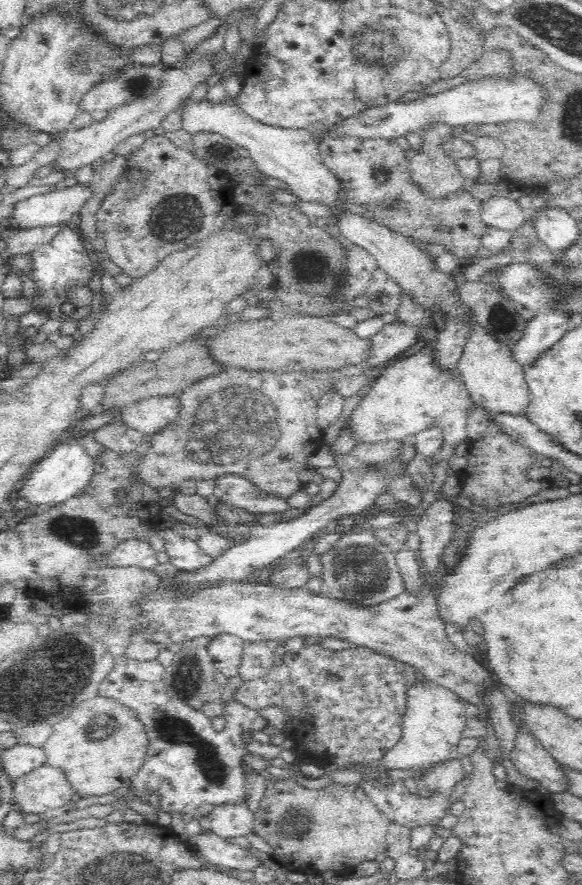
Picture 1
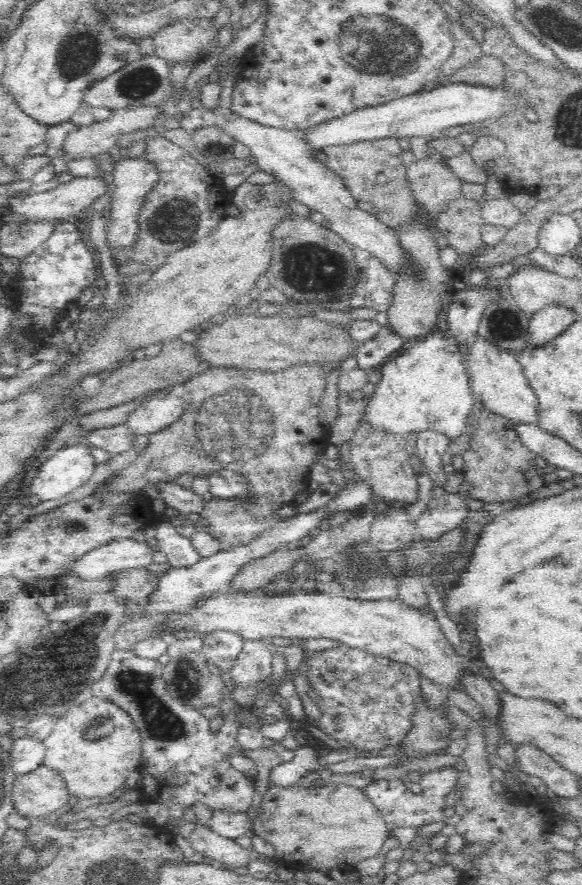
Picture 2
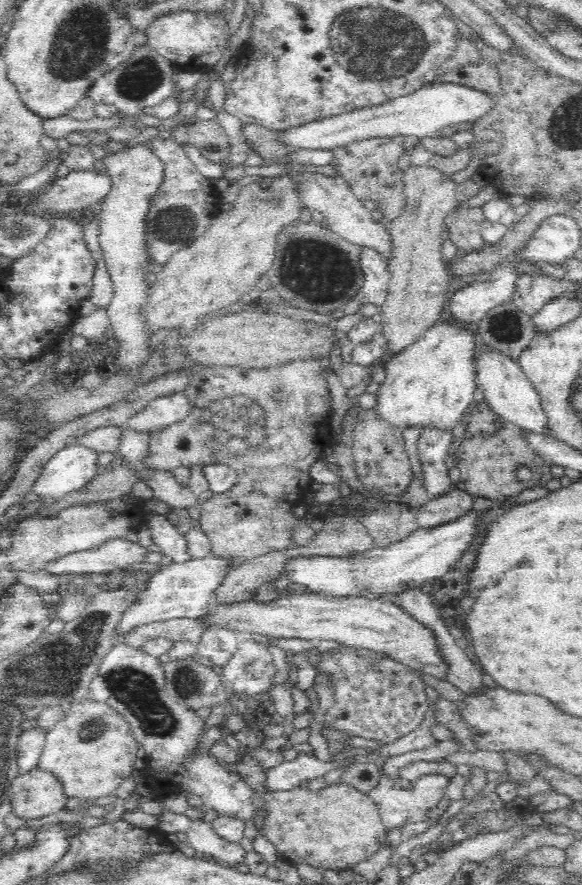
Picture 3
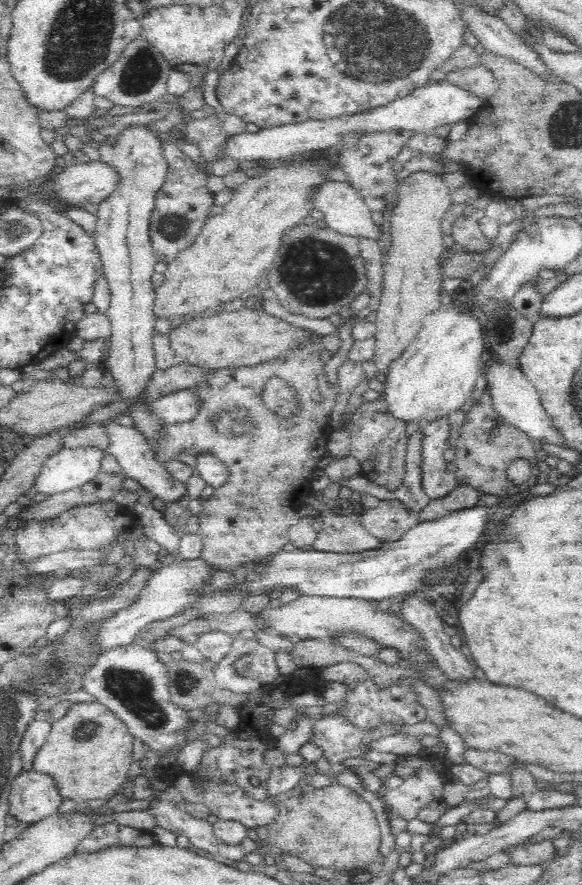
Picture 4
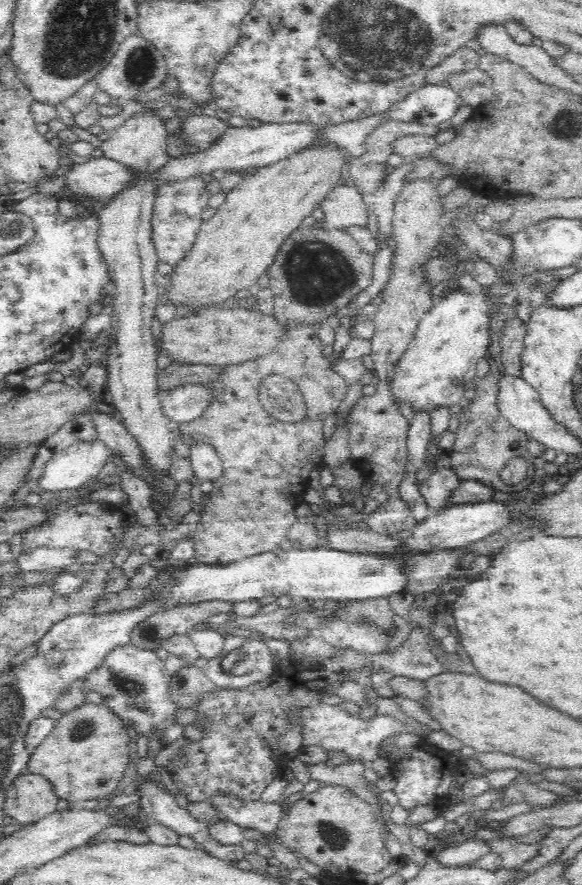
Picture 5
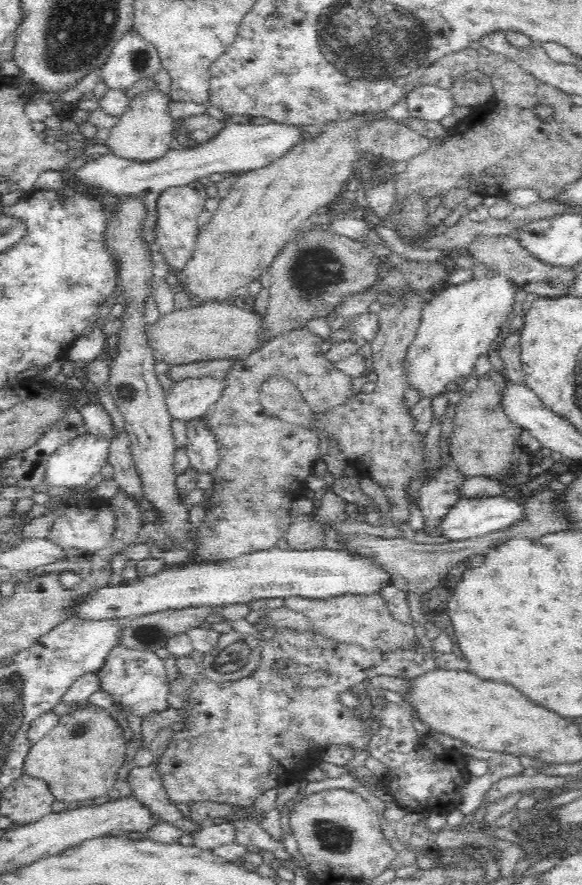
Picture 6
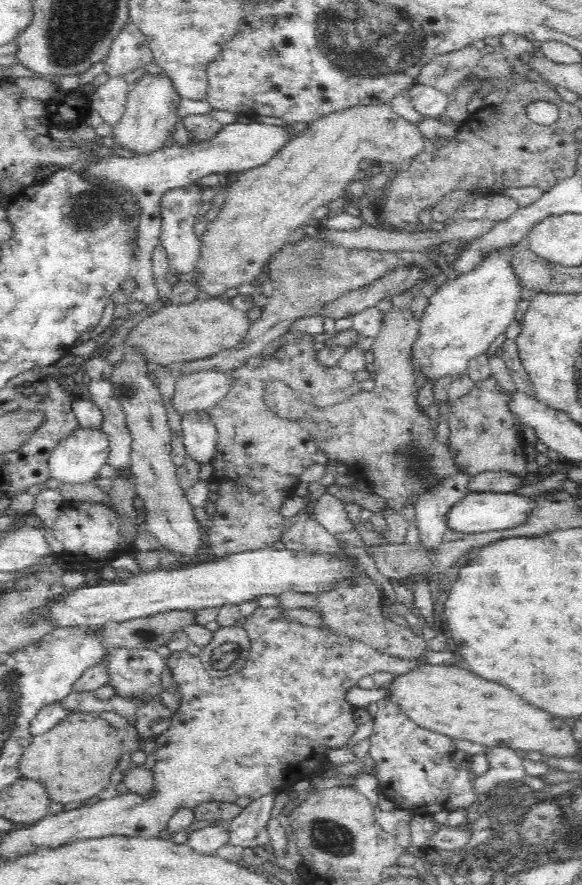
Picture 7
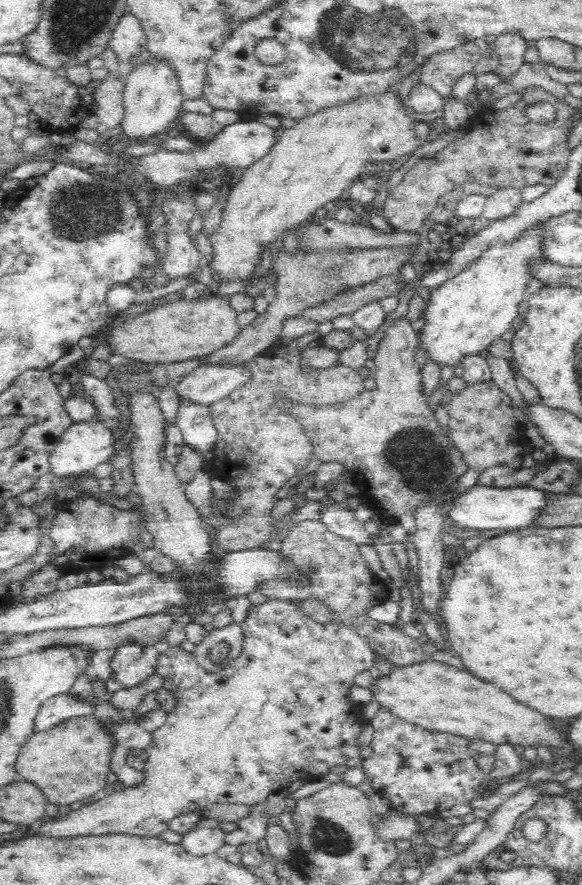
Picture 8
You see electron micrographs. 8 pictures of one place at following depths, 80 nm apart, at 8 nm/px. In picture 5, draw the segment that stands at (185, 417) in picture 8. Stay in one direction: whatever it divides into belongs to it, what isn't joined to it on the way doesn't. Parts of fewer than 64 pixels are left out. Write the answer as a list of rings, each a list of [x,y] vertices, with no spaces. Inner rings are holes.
[[[210,445],[191,447],[189,457],[196,480],[208,480],[208,482],[215,484],[224,477],[225,469],[222,459]]]

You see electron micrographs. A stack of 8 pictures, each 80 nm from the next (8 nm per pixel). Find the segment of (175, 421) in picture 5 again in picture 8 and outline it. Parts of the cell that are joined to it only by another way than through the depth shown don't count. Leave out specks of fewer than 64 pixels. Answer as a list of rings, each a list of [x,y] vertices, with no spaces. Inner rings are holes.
[[[200,364],[186,374],[174,390],[180,402],[209,408],[227,398],[237,386],[244,384],[248,377],[247,372],[243,370],[243,364]]]

